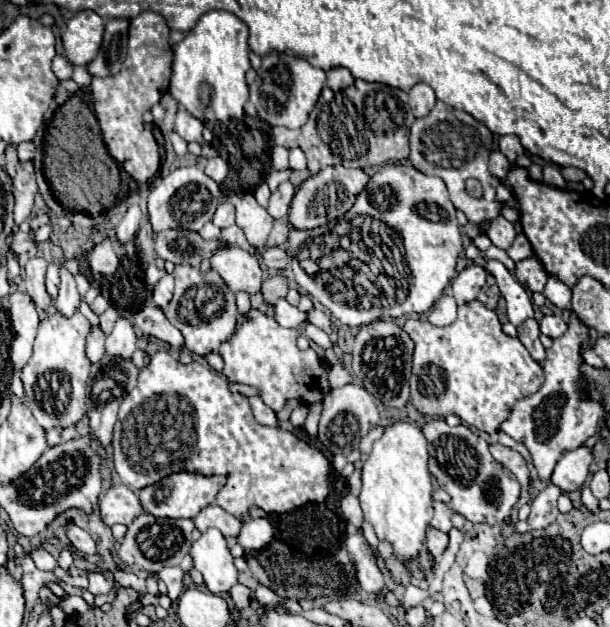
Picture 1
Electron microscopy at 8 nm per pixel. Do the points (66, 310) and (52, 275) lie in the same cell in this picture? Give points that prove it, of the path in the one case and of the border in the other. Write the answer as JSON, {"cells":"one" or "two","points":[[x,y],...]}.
{"cells":"two","points":[[53,300],[57,298],[57,295],[59,295],[59,287],[61,286],[60,265]]}

